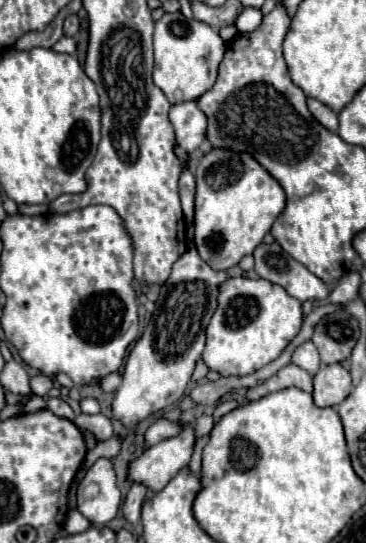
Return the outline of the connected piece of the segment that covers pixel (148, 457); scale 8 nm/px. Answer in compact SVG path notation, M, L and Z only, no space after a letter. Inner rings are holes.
M183 423L179 435L143 451L129 467L129 479L145 483L151 491L163 491L177 471L189 465L195 447L195 423Z

